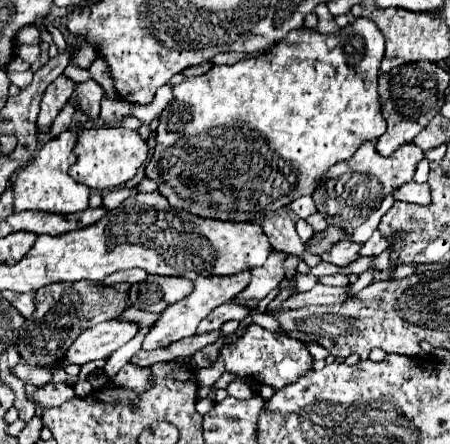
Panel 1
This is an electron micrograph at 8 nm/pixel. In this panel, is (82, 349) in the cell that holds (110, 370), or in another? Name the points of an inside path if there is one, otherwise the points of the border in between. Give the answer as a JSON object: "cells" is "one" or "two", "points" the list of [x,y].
{"cells":"two","points":[[108,359],[116,350],[118,350],[131,339],[133,339],[139,330]]}

